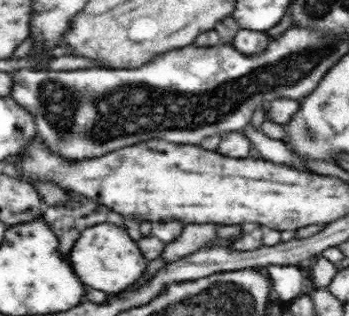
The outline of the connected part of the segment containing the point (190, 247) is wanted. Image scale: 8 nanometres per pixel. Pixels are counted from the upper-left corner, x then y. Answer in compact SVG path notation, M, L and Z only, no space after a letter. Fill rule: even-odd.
M186 226L182 236L164 248L162 258L166 262L174 262L178 258L194 254L214 238L216 238L216 226Z

